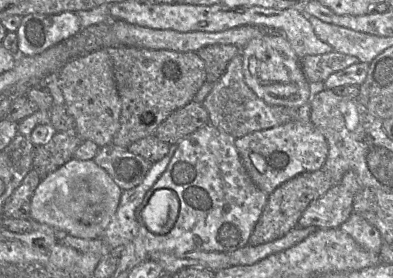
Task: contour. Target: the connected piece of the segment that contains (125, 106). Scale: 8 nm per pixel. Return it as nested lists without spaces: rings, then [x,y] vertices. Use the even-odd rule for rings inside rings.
[[[110,47],[106,49],[113,62],[114,78],[121,100],[120,128],[112,144],[127,149],[133,142],[154,134],[156,128],[173,112],[192,100],[206,82],[204,61],[197,52],[176,52],[138,47]]]

